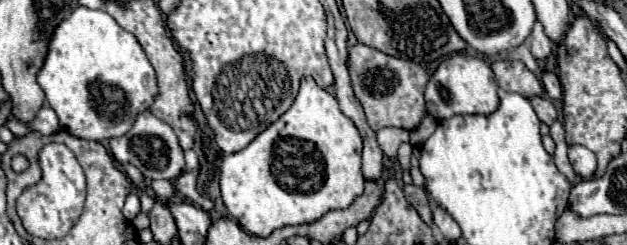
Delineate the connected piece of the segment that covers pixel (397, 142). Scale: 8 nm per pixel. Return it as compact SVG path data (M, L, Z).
M388 127L388 129L376 133L376 141L378 141L382 153L384 153L388 159L396 161L396 151L398 151L398 147L408 141L408 131Z

